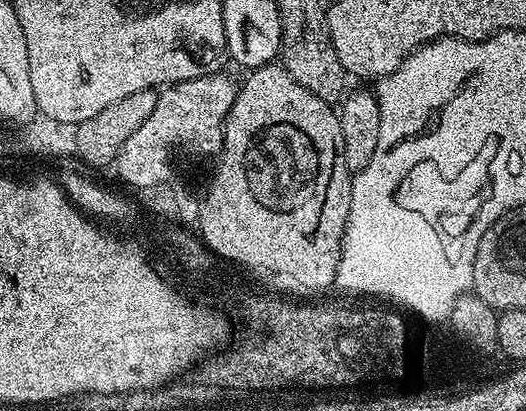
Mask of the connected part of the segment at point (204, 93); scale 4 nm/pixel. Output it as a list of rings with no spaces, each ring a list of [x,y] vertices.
[[[228,74],[204,75],[195,77],[191,81],[183,81],[166,86],[157,96],[155,109],[151,109],[149,125],[138,129],[135,136],[137,143],[137,170],[129,175],[130,181],[140,183],[159,183],[169,173],[169,153],[176,146],[188,146],[192,151],[216,150],[217,144],[223,143],[225,136],[225,118],[229,115],[231,105],[237,96],[238,84],[228,79]]]

